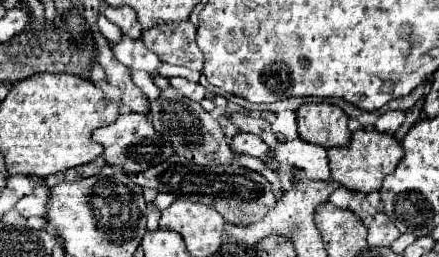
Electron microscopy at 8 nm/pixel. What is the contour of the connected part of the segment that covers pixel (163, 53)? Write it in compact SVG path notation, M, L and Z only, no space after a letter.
M185 19L175 23L165 23L143 31L143 43L161 61L171 65L183 65L193 71L203 71L205 59L195 41L197 27Z

